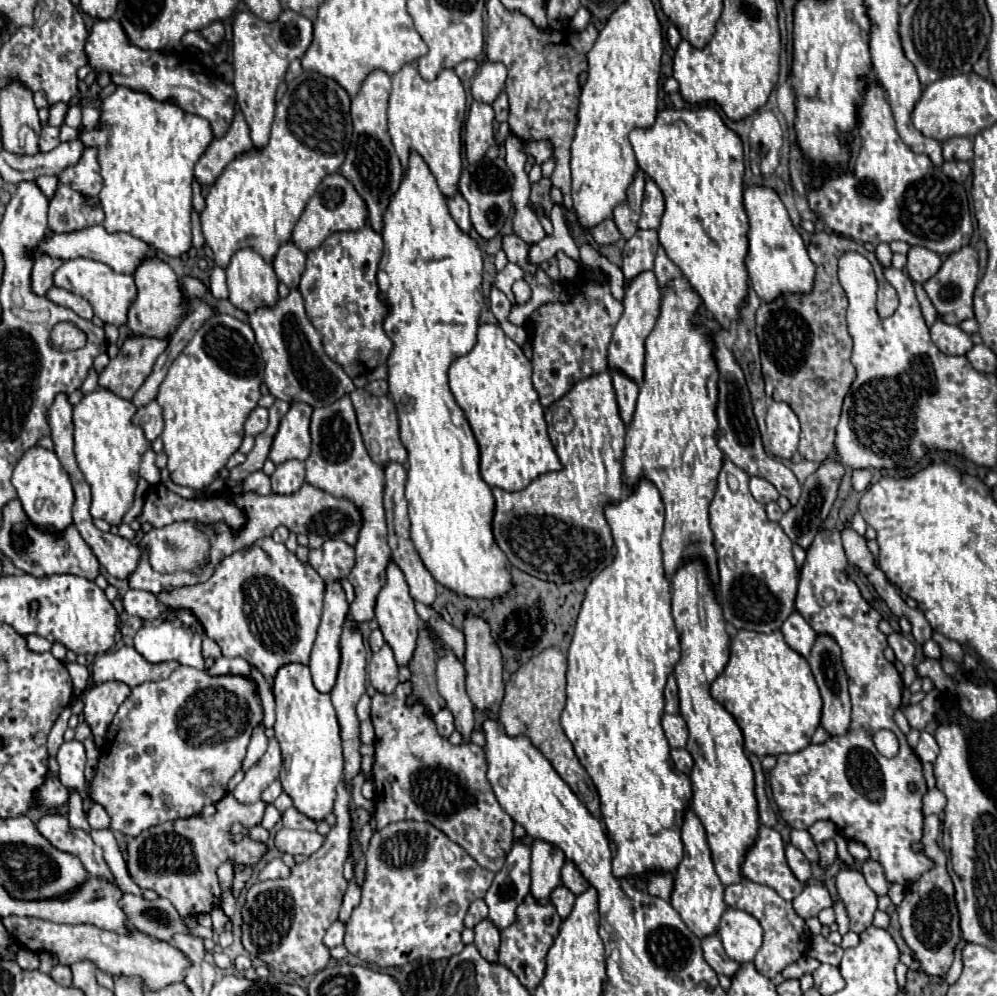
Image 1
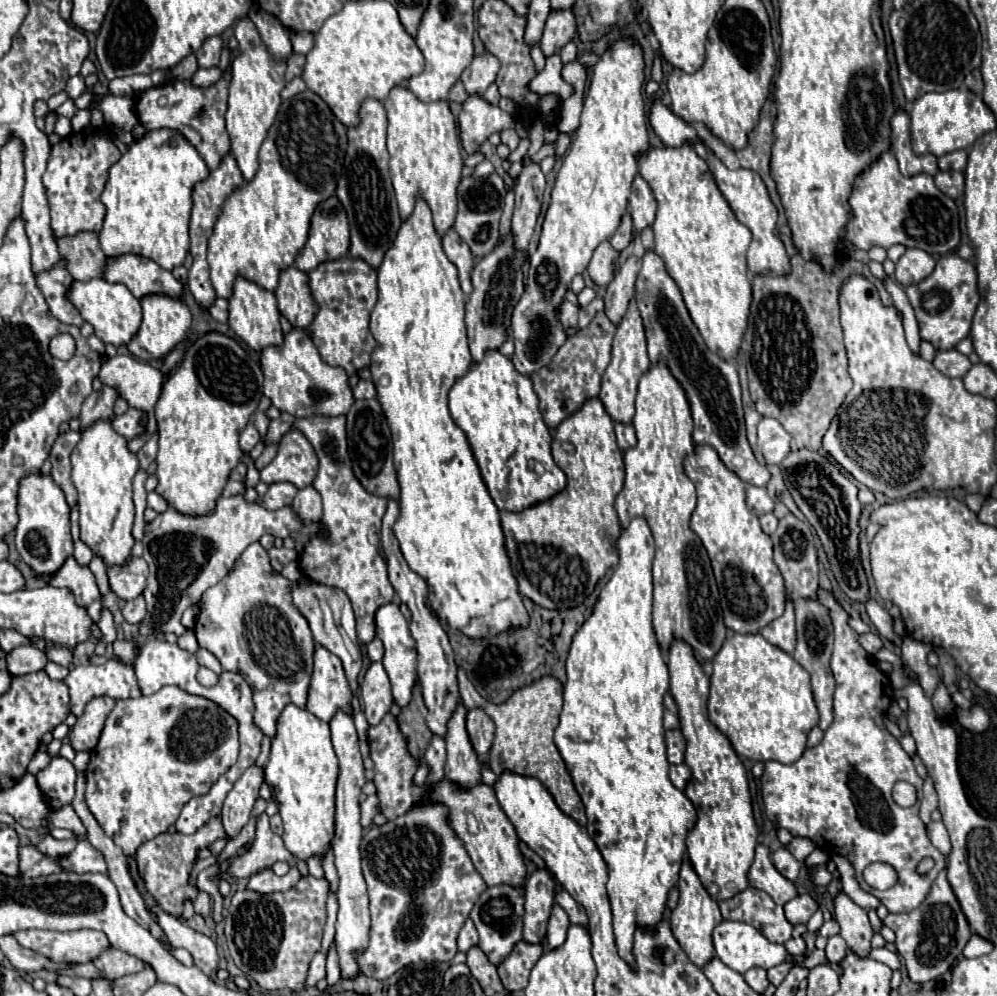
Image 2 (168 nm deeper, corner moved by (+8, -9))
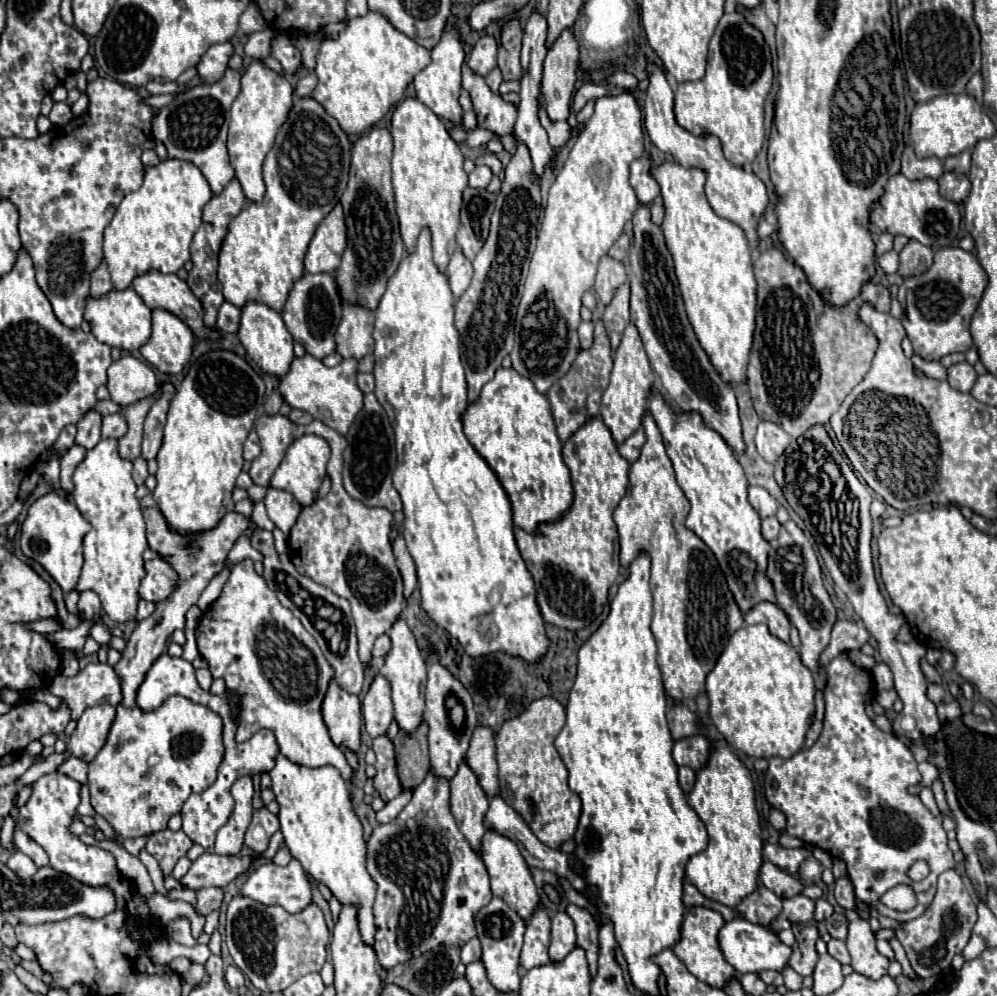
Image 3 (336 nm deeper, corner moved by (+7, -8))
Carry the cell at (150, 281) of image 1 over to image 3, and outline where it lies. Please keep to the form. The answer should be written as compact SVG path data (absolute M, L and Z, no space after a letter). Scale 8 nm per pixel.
M166 310L152 312L152 336L140 354L162 374L180 374L192 356L196 340L192 330Z

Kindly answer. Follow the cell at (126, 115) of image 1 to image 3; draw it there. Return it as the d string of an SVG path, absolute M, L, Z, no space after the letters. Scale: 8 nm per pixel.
M168 158L154 168L146 168L142 190L130 192L128 196L124 196L112 222L104 232L104 260L106 260L106 266L110 268L114 290L130 288L136 276L146 274L150 270L158 270L162 274L178 272L190 260L192 236L202 224L202 208L208 204L210 198L212 198L212 190L206 178L190 162Z

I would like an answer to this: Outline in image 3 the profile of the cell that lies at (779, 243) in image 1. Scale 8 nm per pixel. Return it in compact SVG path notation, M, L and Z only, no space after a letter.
M646 58L646 72L648 72L648 90L646 90L646 100L644 100L644 126L648 130L650 140L668 156L672 156L678 164L682 164L684 168L700 168L702 172L706 172L706 198L710 202L710 206L714 208L714 212L718 216L724 216L728 220L732 220L734 224L738 224L744 232L746 238L750 242L752 248L758 246L758 234L756 234L756 224L760 220L760 216L764 214L766 206L768 206L768 196L766 196L766 188L764 184L750 172L744 168L736 168L732 166L724 154L722 154L722 144L716 136L708 136L708 138L698 138L694 134L690 134L688 130L684 130L676 118L674 118L674 92L666 80L666 74L660 66L656 66L652 60Z

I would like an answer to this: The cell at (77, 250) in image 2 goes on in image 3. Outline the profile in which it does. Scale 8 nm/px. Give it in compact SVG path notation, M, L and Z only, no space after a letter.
M102 262L102 266L92 274L90 282L92 282L92 288L90 288L90 290L92 290L92 296L94 296L94 298L100 298L100 296L104 296L106 292L112 290L110 272L108 272L108 268L106 268L106 262Z

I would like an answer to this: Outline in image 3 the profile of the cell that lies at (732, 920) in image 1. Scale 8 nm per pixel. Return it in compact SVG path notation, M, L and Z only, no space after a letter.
M734 918L724 924L724 928L720 930L720 948L726 956L726 960L738 970L738 974L760 972L760 970L782 972L788 966L788 960L792 954L792 948L786 946L778 938L778 934L774 934L772 930L768 930L760 924L752 924L744 918Z

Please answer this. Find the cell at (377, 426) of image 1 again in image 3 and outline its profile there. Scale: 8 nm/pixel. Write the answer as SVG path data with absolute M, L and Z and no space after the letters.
M374 394L364 396L364 408L356 416L348 436L348 446L344 450L344 488L346 492L370 506L370 508L386 508L390 512L402 510L400 496L392 486L392 472L396 468L396 450L394 450L394 430L388 422L388 416Z

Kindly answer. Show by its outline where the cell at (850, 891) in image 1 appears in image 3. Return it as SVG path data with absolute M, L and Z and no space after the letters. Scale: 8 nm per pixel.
M846 912L846 916L850 922L846 944L852 956L852 968L870 980L882 978L888 972L890 960L876 950L876 938L870 930L870 924L862 920L856 912Z

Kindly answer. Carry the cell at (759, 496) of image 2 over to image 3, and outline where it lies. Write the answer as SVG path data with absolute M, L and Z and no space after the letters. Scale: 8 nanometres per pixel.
M750 486L748 488L748 500L750 500L752 508L758 512L760 518L768 518L768 516L774 516L776 514L778 502L764 488Z

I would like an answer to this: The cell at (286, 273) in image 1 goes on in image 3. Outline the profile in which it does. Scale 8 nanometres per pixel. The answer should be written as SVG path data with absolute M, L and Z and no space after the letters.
M304 274L304 278L300 278L294 284L288 302L282 310L282 318L292 338L298 344L302 344L310 356L322 360L324 356L334 354L336 352L334 334L338 320L342 320L342 304L332 274Z

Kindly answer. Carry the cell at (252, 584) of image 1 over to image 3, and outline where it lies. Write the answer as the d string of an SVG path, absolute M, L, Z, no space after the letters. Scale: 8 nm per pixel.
M244 560L232 568L220 598L202 614L196 628L196 644L202 658L208 662L208 670L212 672L212 676L222 678L226 682L226 688L234 692L230 698L230 706L238 708L240 714L234 736L238 742L244 742L262 728L268 728L276 734L282 756L286 756L294 764L302 764L308 768L330 764L342 772L342 778L346 782L352 780L354 774L350 772L350 764L346 764L346 756L342 756L342 750L336 748L330 740L328 728L322 720L322 700L334 676L334 670L322 656L316 640L302 628L302 622L280 604L274 592L266 586L264 578L254 572L254 564L250 560Z

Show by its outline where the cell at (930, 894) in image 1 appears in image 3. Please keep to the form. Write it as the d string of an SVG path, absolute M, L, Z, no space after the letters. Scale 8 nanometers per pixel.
M948 870L938 878L938 892L934 902L924 912L924 916L904 922L900 930L896 930L896 938L906 950L906 956L920 978L930 978L950 968L950 962L956 954L964 950L970 940L972 926L976 924L976 902L972 900L962 876L956 870Z

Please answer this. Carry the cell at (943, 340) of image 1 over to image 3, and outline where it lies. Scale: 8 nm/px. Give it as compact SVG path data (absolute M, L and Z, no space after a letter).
M968 362L954 364L952 368L948 368L948 384L958 392L970 392L976 378L978 374L974 372L974 368Z

